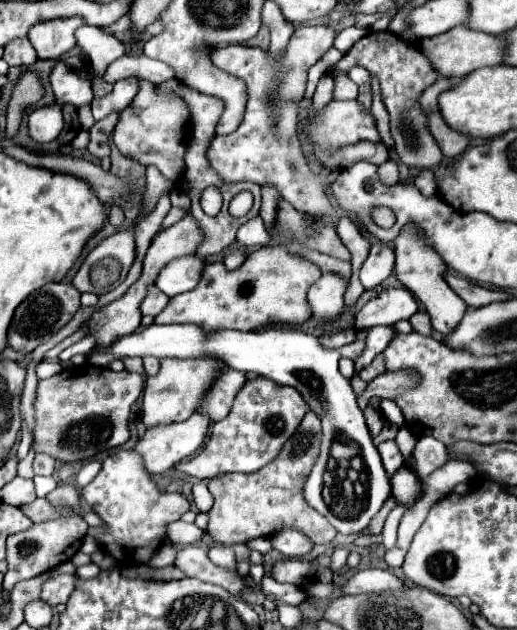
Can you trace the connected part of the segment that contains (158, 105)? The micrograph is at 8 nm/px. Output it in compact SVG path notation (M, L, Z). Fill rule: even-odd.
M142 79L138 95L120 113L120 119L118 119L118 125L114 129L114 137L112 139L114 139L114 143L116 143L116 147L120 149L122 155L126 155L130 159L136 159L142 165L154 165L154 167L158 167L158 171L164 177L168 177L170 181L176 181L184 173L184 155L186 155L186 135L184 133L186 131L182 131L182 129L188 127L188 119L190 119L188 107L184 105L184 101L180 97L170 97L170 95L156 93L156 85Z

